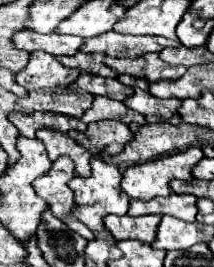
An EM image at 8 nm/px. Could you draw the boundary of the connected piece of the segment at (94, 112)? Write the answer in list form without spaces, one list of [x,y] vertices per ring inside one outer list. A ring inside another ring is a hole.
[[[95,96],[93,100],[93,106],[85,112],[85,116],[81,118],[85,124],[91,124],[91,122],[99,122],[99,120],[119,120],[119,122],[125,122],[125,124],[145,124],[145,118],[127,108],[123,102],[119,100],[111,100],[111,98],[105,98],[105,96]]]

